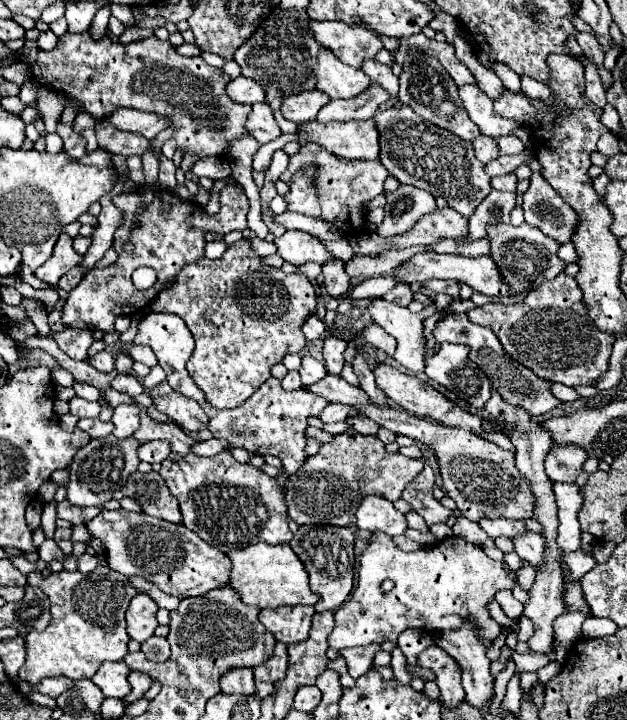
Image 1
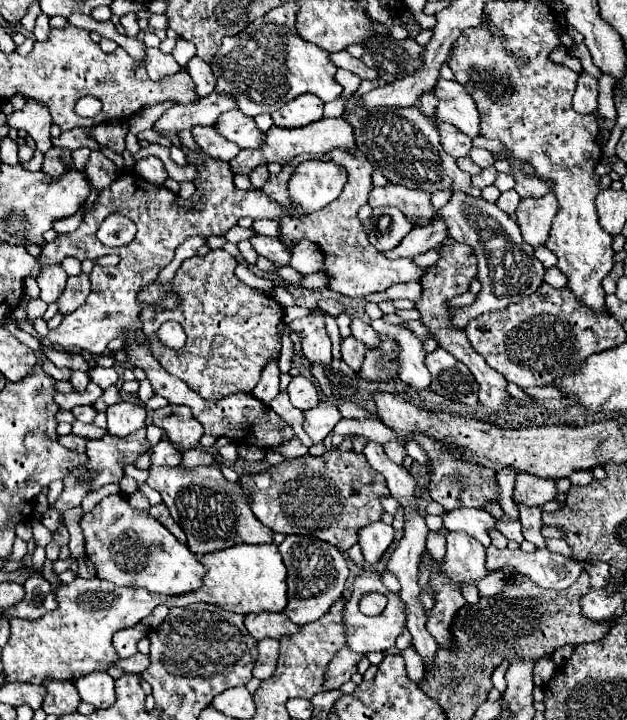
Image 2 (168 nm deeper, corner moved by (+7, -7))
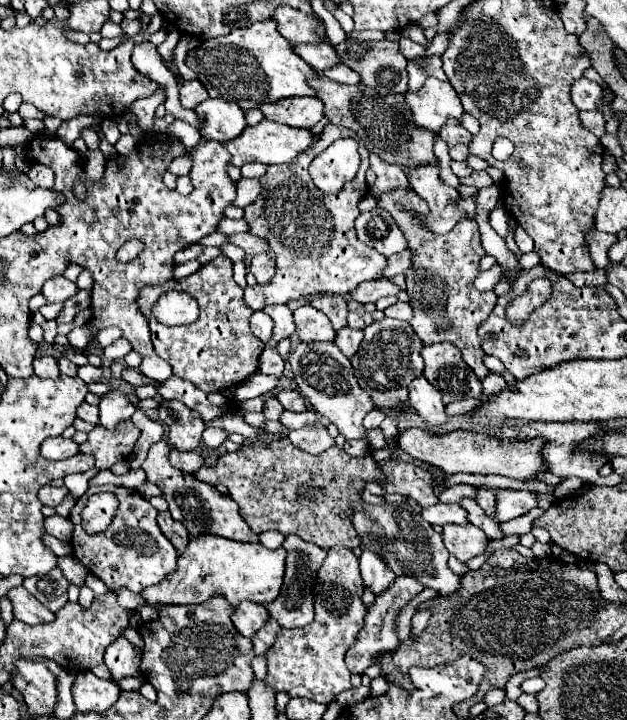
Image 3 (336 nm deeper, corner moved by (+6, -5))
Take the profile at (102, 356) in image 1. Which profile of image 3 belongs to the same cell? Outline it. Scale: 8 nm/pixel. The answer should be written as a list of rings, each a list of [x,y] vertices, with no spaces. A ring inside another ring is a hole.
[[[120,337],[118,341],[114,341],[112,345],[108,345],[108,347],[104,349],[104,357],[110,359],[110,361],[122,361],[130,351],[132,351],[130,341],[126,341],[124,337]]]

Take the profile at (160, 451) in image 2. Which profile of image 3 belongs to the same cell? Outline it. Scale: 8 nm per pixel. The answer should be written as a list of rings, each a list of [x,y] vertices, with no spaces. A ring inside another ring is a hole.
[[[170,449],[170,463],[174,467],[178,467],[180,471],[186,471],[186,473],[194,473],[202,463],[204,463],[204,457],[196,451],[178,451],[178,449]]]

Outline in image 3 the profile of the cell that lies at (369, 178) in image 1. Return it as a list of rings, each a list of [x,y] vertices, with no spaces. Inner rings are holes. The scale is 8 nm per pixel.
[[[326,125],[318,141],[298,155],[294,165],[268,165],[266,175],[260,177],[262,193],[258,199],[244,209],[244,219],[250,225],[250,233],[264,237],[270,243],[270,249],[276,253],[276,275],[274,281],[266,285],[254,285],[244,289],[244,301],[254,311],[264,309],[274,303],[288,303],[298,297],[334,293],[348,295],[360,283],[382,279],[382,273],[388,265],[388,259],[382,257],[376,249],[364,245],[356,237],[354,219],[360,215],[358,203],[368,193],[364,173],[368,169],[368,149],[360,143],[360,169],[352,181],[348,181],[342,191],[334,195],[324,195],[314,189],[308,175],[310,161],[332,145],[338,137],[354,137],[350,129],[336,125]]]

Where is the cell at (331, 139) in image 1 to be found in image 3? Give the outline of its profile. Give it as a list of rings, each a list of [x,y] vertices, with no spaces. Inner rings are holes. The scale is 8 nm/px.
[[[260,121],[254,127],[246,127],[238,139],[226,141],[224,147],[230,151],[232,165],[236,167],[242,167],[252,161],[272,165],[272,163],[294,163],[294,159],[302,151],[306,151],[316,139],[318,139],[318,133],[312,133],[310,129],[294,129],[294,127],[272,123],[272,121]]]

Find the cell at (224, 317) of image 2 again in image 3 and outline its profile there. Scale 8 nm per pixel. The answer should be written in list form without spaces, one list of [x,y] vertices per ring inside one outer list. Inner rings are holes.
[[[218,255],[210,263],[202,265],[196,273],[184,279],[170,279],[162,285],[148,285],[140,289],[138,309],[150,323],[152,343],[156,355],[170,363],[176,377],[194,383],[198,389],[206,393],[218,393],[232,389],[254,375],[260,367],[262,341],[250,331],[250,315],[252,309],[244,303],[242,287],[232,279],[232,261],[224,255]],[[166,289],[180,289],[190,293],[200,305],[200,317],[194,323],[168,327],[156,321],[150,307]]]

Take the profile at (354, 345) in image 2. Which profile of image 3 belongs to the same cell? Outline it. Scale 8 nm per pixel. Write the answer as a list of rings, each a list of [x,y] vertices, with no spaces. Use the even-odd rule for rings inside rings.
[[[342,327],[340,331],[336,331],[336,341],[338,349],[346,355],[346,357],[352,357],[358,349],[360,349],[360,343],[362,343],[362,331],[358,329],[350,329],[350,327]]]

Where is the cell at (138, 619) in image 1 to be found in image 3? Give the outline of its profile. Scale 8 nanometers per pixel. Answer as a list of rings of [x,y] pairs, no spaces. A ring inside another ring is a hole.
[[[120,635],[112,645],[106,647],[104,663],[108,665],[114,681],[140,675],[140,655],[124,635]]]

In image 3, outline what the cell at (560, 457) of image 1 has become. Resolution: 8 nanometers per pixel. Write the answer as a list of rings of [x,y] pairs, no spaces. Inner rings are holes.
[[[498,491],[496,493],[496,521],[508,521],[508,519],[516,519],[524,513],[528,513],[530,509],[534,509],[538,505],[538,497],[530,491]]]

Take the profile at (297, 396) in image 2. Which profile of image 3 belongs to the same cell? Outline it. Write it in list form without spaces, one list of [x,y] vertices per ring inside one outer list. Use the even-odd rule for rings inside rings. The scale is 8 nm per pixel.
[[[294,389],[280,391],[276,399],[284,405],[284,409],[286,409],[286,411],[296,411],[296,413],[306,411],[306,399],[304,399],[298,391],[294,391]]]

